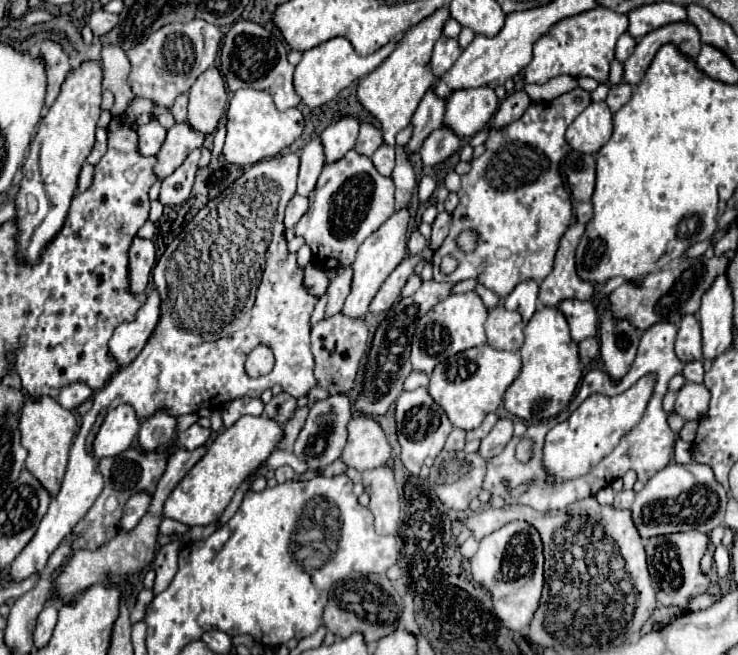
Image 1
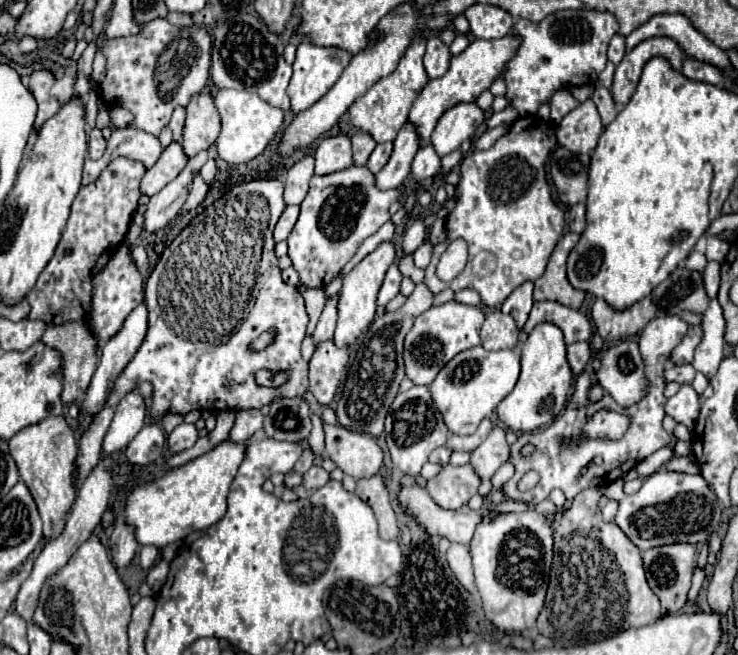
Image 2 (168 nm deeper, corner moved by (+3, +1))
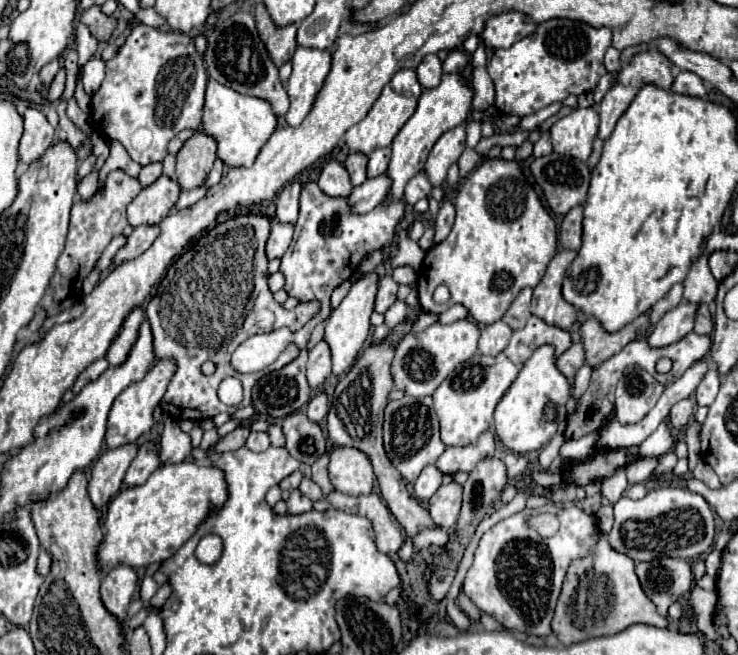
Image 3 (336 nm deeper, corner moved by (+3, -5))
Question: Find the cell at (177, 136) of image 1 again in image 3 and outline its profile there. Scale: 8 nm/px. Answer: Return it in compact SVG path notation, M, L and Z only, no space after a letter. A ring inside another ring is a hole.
M162 174L154 184L142 188L140 194L128 204L130 226L162 222L170 208L176 204L180 192L182 188L178 186L178 180Z

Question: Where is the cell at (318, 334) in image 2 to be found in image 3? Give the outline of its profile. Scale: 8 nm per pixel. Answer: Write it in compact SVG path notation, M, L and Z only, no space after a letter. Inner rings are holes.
M320 340L314 350L310 350L308 354L308 382L312 388L318 388L326 382L326 378L330 378L330 346L326 346L324 340Z

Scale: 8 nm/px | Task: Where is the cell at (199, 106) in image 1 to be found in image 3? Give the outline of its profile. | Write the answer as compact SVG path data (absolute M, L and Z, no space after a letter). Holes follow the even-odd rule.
M196 130L194 136L184 142L182 150L176 154L178 160L176 178L182 190L192 190L202 186L206 174L210 172L216 160L216 148L218 142L214 142L214 138L210 138L210 134L202 130Z

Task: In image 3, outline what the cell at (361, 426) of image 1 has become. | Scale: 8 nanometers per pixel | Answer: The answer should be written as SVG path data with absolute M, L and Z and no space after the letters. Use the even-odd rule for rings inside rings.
M336 446L330 452L328 474L334 488L342 494L360 496L372 492L374 468L362 450L354 450L352 446Z

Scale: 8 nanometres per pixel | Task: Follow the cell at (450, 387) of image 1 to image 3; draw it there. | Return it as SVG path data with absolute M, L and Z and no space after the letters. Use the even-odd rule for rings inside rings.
M476 352L470 360L462 362L462 366L448 374L442 386L438 386L438 390L432 394L434 408L440 420L442 442L446 446L466 446L476 442L478 436L492 426L492 414L506 390L512 386L518 372L518 366L510 362L504 352L496 358Z

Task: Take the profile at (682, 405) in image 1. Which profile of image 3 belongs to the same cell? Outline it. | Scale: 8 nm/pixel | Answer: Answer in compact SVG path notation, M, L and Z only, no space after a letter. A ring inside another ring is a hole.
M684 398L672 406L668 418L674 428L684 428L692 420L692 416L694 416L694 402L692 398Z

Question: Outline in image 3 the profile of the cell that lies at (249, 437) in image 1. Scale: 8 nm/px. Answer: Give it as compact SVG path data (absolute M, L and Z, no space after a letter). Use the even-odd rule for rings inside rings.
M180 462L160 466L146 484L124 488L108 504L106 536L98 550L102 570L124 562L132 568L162 562L176 554L182 542L188 542L198 530L198 522L206 514L218 512L226 504L228 486L226 474L216 466L198 466L194 462Z

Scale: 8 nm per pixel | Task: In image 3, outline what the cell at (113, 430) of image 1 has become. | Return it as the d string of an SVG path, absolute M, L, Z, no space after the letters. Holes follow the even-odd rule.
M160 360L160 362L154 364L152 370L148 370L148 374L140 382L128 386L114 400L114 406L112 406L110 416L108 416L108 430L106 430L106 446L110 450L114 450L118 446L124 446L124 444L136 442L144 432L148 432L152 428L152 424L154 424L152 412L154 412L156 404L160 402L160 398L164 396L166 386L168 386L174 370L176 370L176 366L174 366L172 360Z

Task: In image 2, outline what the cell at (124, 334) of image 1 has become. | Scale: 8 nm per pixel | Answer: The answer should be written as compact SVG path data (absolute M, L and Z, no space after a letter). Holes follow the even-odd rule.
M140 304L140 306L126 318L126 324L124 324L122 330L118 332L118 336L114 336L112 340L108 340L108 342L104 344L100 364L98 364L94 376L92 376L92 382L90 382L88 390L86 390L86 396L84 396L82 406L80 406L80 414L82 414L86 420L88 420L88 418L94 418L94 416L102 410L104 402L108 400L110 390L114 388L114 380L122 374L122 370L128 366L128 362L134 358L136 350L140 348L140 344L142 344L142 340L144 340L144 336L146 336L146 328L148 328L148 310L146 310L144 304Z

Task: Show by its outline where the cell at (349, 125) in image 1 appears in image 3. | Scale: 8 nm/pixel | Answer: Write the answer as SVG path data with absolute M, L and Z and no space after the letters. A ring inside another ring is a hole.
M328 160L326 166L320 172L318 178L318 186L322 188L322 192L326 192L328 196L348 196L352 192L352 184L350 184L350 176L348 170L344 168L342 162L338 160Z

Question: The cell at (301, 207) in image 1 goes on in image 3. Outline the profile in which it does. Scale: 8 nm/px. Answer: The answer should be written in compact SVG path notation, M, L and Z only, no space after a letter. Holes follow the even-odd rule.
M276 218L272 220L272 232L266 244L266 254L270 260L282 258L282 254L288 250L292 242L292 232L294 232L294 224L282 224Z

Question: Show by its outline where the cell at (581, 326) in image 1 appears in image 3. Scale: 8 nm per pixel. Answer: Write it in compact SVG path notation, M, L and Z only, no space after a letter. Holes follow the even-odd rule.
M530 316L526 326L512 334L512 340L506 346L504 354L516 366L522 366L538 346L552 344L556 348L556 356L558 356L570 348L570 342L572 342L572 334L568 330L562 330L558 326L550 326L548 322L544 322L538 316Z

